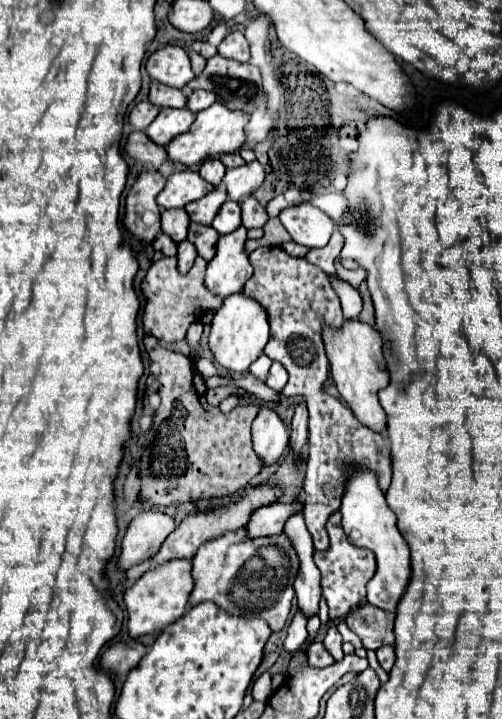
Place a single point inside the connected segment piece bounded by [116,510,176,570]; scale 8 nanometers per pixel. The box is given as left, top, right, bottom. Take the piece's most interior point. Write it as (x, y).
(144, 536)

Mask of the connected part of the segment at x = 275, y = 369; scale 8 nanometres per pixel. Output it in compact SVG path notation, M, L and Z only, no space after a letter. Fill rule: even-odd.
M272 362L272 368L270 368L270 374L268 374L266 384L268 384L270 388L274 388L274 390L280 392L280 390L284 388L286 380L288 380L288 372L286 372L286 368L282 368L278 362Z

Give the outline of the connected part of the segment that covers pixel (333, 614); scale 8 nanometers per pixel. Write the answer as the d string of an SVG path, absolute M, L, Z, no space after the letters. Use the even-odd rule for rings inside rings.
M336 512L326 522L326 530L330 536L330 548L326 552L316 550L314 562L322 574L322 580L320 580L322 596L326 598L328 608L330 608L330 620L336 620L336 618L344 618L358 604L362 604L366 600L366 584L374 576L376 560L374 560L374 552L364 550L364 548L356 548L348 542L348 538L340 526L340 518L336 518Z

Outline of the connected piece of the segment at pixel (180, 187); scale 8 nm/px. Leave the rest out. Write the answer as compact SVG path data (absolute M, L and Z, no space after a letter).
M182 170L168 176L164 190L158 194L158 206L162 208L184 208L188 202L194 202L206 196L214 186L194 170Z

